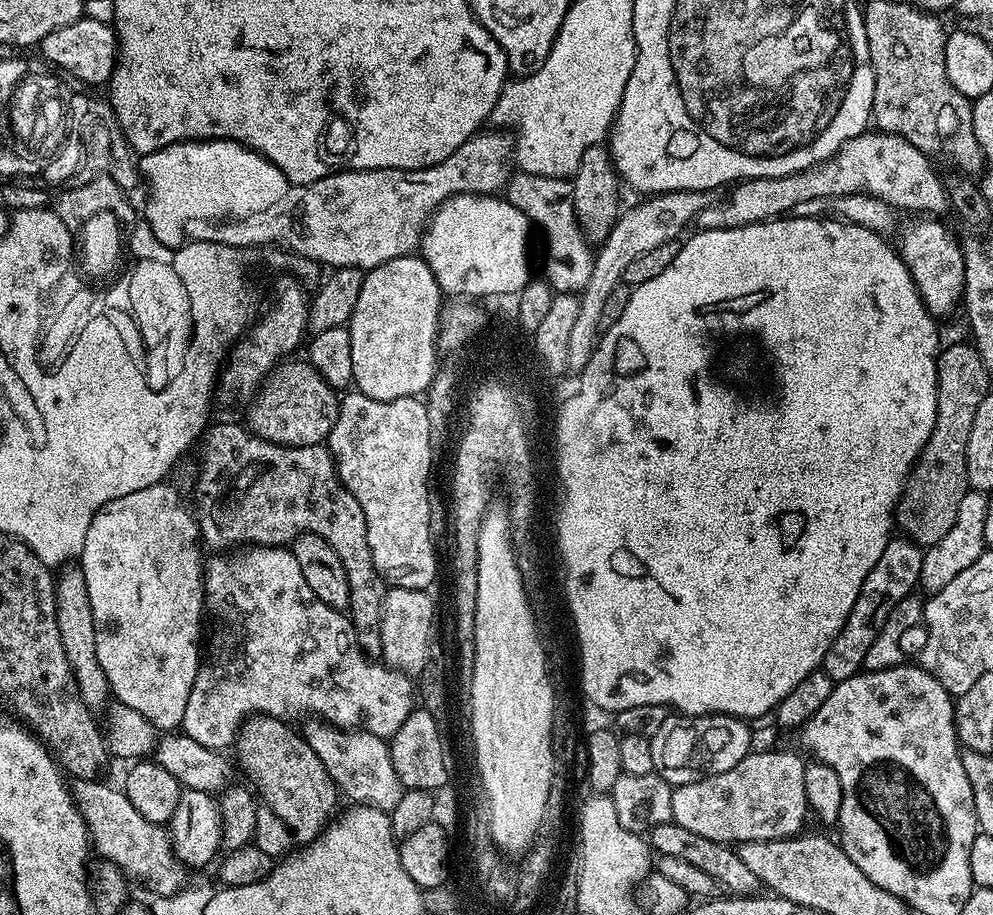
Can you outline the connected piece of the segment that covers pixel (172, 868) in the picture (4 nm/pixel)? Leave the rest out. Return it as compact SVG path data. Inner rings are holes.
M73 779L70 784L72 800L78 806L82 818L88 823L91 847L95 851L97 848L101 852L99 855L103 859L114 862L121 868L129 881L136 883L137 880L146 891L152 892L151 895L153 897L174 895L176 892L181 891L186 884L186 879L184 880L186 864L177 856L167 827L155 824L154 822L146 822L146 818L142 818L142 814L138 814L138 810L134 810L134 805L130 803L130 798L126 798L123 790L119 787L111 788L108 784L100 783L99 779Z

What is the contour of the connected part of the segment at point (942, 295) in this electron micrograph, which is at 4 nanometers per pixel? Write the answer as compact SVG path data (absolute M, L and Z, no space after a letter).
M916 218L901 234L898 251L928 313L933 318L941 318L959 309L964 299L964 250L961 241L956 241L936 220L939 219Z

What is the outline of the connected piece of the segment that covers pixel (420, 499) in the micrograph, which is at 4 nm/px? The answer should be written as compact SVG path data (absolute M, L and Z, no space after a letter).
M359 390L349 391L341 399L338 422L330 430L326 447L332 453L340 481L358 498L362 514L366 514L366 534L374 566L385 585L394 588L431 589L437 583L432 576L432 552L428 543L427 505L425 504L425 476L428 470L428 421L414 396L375 400Z

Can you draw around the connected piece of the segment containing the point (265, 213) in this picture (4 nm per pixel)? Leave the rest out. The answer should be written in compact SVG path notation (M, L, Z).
M234 140L176 141L162 150L143 153L139 157L137 169L144 186L146 182L148 188L144 212L142 208L144 220L158 241L175 250L186 241L199 240L204 226L221 229L253 220L266 221L269 215L281 211L279 199L292 186L284 172L263 155Z

